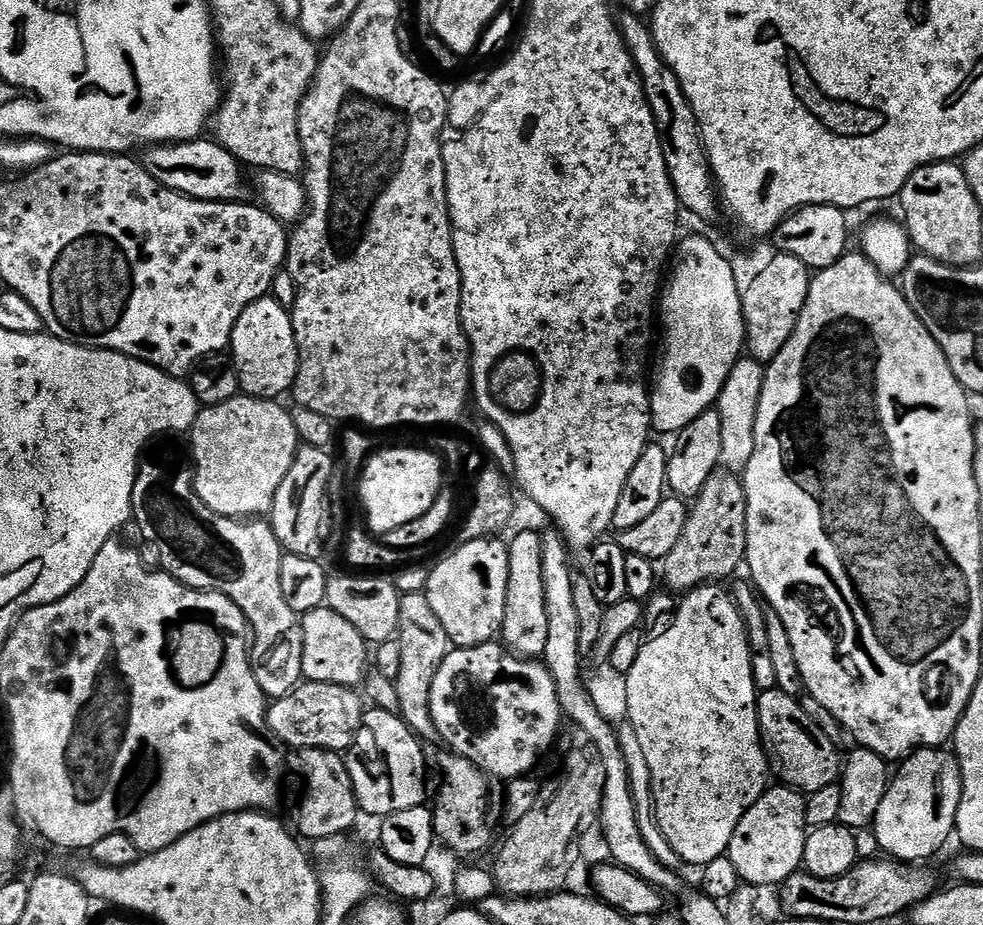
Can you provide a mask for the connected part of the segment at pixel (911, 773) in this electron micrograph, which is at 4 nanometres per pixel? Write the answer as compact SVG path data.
M939 747L913 751L904 769L897 776L895 773L874 821L881 833L889 831L882 836L883 847L885 844L888 848L909 852L912 855L909 857L924 858L920 856L938 851L951 838L952 831L957 831L964 781L957 757L951 751L944 751Z

